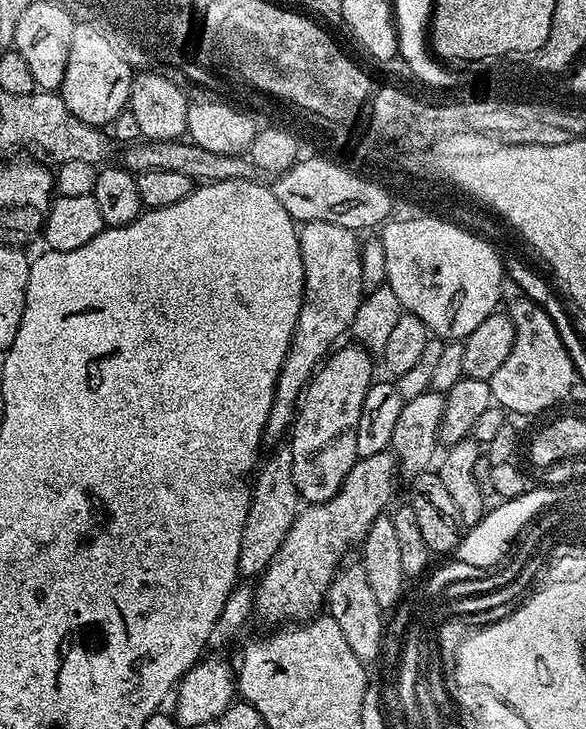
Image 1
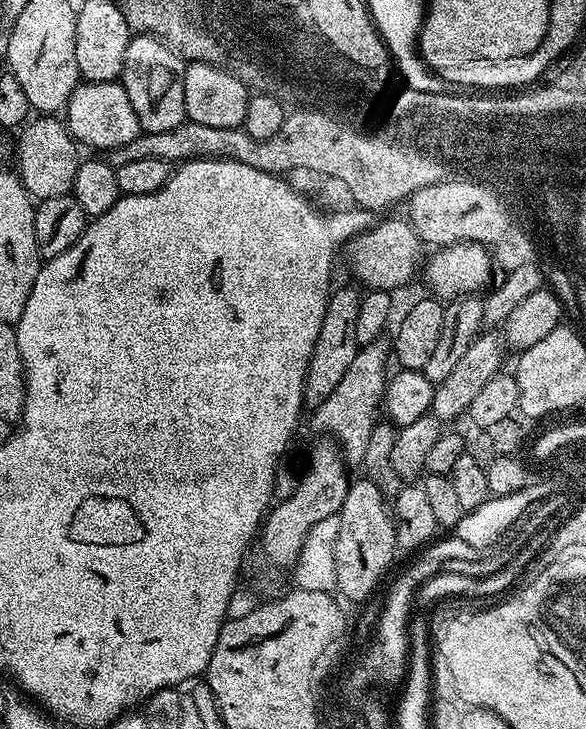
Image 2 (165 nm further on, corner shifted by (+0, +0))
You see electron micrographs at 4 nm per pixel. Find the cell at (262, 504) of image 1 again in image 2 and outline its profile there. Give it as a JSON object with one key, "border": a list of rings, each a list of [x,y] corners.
{"border":[[[340,285],[329,295],[326,317],[318,332],[314,351],[307,366],[307,376],[303,384],[303,398],[307,409],[314,410],[330,396],[331,391],[341,382],[346,369],[360,349],[357,342],[357,318],[360,305],[361,291],[352,286]]]}

